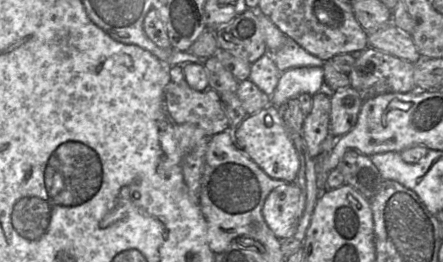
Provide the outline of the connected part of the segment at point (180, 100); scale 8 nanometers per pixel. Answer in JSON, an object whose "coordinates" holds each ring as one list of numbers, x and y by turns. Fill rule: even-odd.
{"coordinates":[[180,65,169,69,170,81,165,87,166,111,174,124,191,123,203,129,208,137,231,129,220,100,220,94,212,88,193,90,187,83]]}

